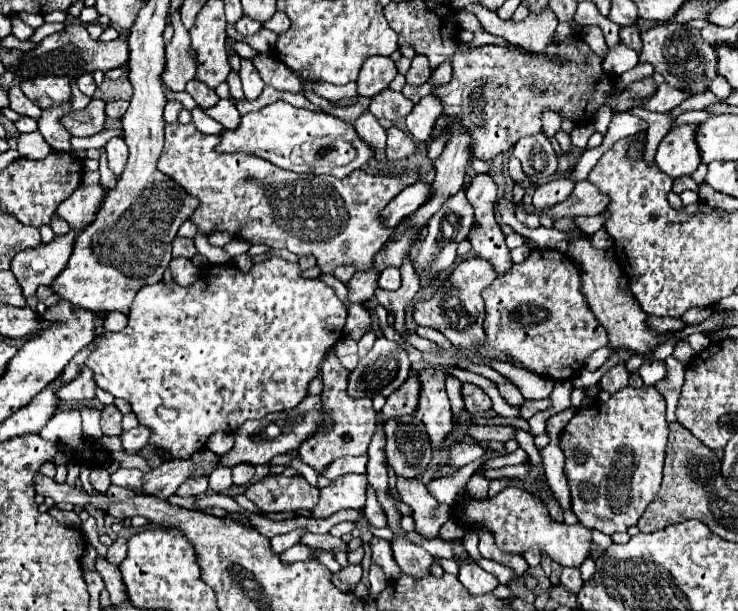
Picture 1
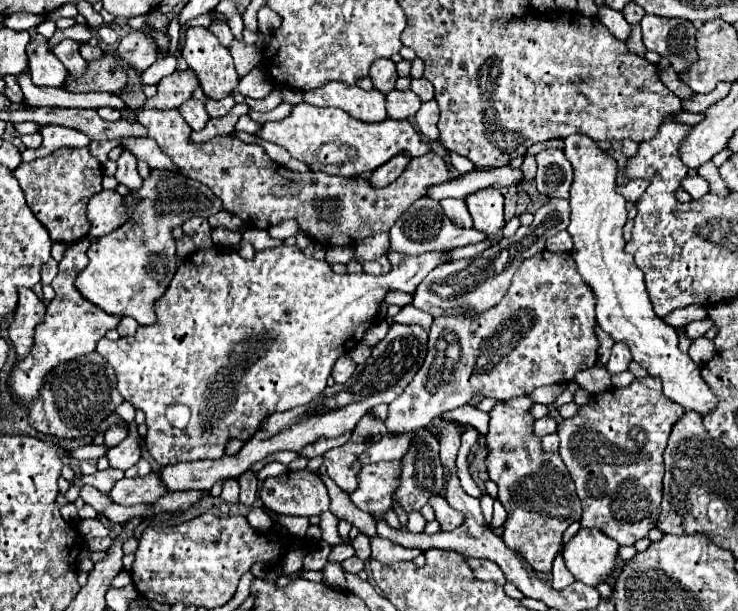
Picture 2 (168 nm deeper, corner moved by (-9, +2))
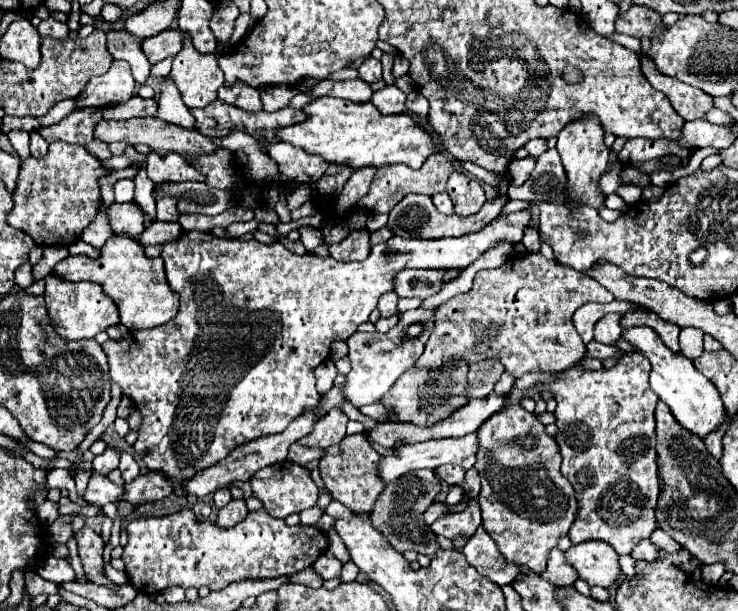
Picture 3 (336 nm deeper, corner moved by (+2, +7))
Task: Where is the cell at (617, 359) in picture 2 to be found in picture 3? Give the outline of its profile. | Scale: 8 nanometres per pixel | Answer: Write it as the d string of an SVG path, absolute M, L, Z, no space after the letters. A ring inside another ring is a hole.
M607 313L605 317L601 317L595 325L595 341L605 343L605 345L613 345L619 337L621 337L621 327L619 327L619 313Z

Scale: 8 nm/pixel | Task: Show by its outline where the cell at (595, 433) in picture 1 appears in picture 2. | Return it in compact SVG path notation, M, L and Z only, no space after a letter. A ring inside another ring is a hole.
M646 376L646 378L636 378L630 386L626 388L612 388L604 394L596 394L590 398L588 404L580 406L578 414L574 418L566 418L560 426L558 426L558 436L560 436L560 456L576 484L576 492L578 492L578 498L582 500L582 518L580 518L580 524L584 528L598 528L602 530L606 536L614 538L618 544L622 546L632 546L636 540L644 538L648 534L650 528L656 526L656 520L658 520L658 514L660 514L660 502L662 502L662 476L664 476L664 460L662 460L662 454L664 454L664 448L666 448L666 442L668 442L668 434L672 432L672 426L680 420L680 416L684 414L684 408L680 408L680 404L672 402L668 396L664 396L662 392L662 382L660 378L652 378L652 376Z

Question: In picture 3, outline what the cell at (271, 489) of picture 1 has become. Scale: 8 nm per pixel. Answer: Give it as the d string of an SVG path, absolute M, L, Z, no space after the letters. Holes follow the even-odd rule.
M291 461L269 465L261 471L257 471L251 479L251 487L253 487L253 495L263 501L265 511L275 519L285 519L287 515L301 513L303 509L313 507L317 503L317 495L319 495L319 489L313 483L309 471Z

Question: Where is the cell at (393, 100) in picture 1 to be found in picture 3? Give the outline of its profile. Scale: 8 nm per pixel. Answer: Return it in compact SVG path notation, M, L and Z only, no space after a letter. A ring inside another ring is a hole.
M395 85L385 87L377 93L373 93L371 103L383 113L383 115L397 115L405 111L405 93L397 89Z

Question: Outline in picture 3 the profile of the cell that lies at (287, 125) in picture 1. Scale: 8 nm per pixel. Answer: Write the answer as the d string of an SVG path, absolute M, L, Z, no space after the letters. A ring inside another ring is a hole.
M319 97L311 105L303 107L309 115L303 123L291 125L289 129L279 129L277 137L293 143L307 153L323 155L333 165L359 167L383 167L389 163L405 163L413 169L421 167L429 155L437 149L431 135L419 127L409 113L381 115L371 101L353 103L335 97Z

